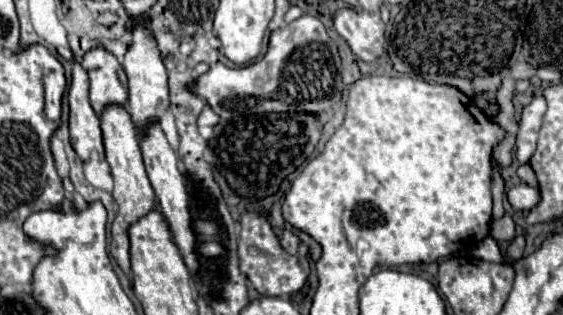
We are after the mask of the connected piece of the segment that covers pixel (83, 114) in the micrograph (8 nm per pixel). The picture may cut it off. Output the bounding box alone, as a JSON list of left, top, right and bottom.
[68,62,104,162]

